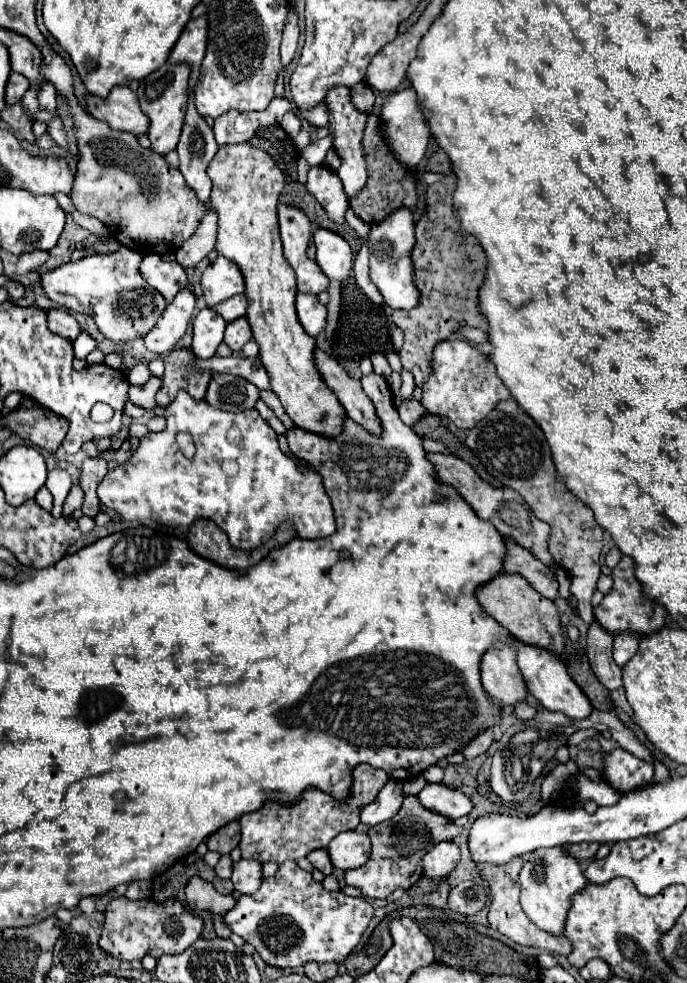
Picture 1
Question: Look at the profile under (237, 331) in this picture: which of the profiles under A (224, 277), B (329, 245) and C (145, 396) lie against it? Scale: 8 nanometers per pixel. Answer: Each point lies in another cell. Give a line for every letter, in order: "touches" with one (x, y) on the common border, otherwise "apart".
A: apart
B: apart
C: apart

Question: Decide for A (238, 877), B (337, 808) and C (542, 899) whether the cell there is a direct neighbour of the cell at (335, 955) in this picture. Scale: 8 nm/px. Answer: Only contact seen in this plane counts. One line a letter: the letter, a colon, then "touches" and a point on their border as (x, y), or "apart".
A: touches (256, 889)
B: touches (287, 860)
C: apart

